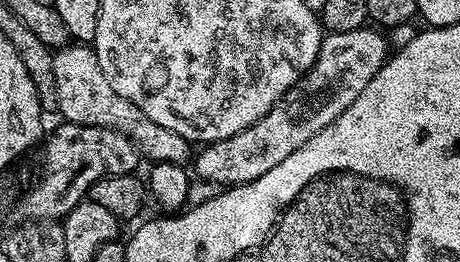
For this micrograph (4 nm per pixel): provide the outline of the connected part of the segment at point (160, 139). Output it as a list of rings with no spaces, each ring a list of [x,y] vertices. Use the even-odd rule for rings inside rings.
[[[72,42],[59,49],[53,55],[52,61],[54,62],[54,82],[58,86],[59,115],[64,116],[63,119],[67,123],[118,130],[122,134],[126,134],[126,138],[130,138],[130,142],[136,147],[141,157],[152,164],[172,162],[187,165],[193,159],[194,148],[186,138],[174,134],[174,130],[166,130],[166,126],[158,126],[158,122],[150,122],[150,118],[146,118],[146,114],[142,114],[142,110],[138,110],[138,106],[134,106],[130,102],[130,98],[122,98],[122,94],[118,94],[118,90],[114,90],[114,86],[110,86],[110,82],[106,82],[106,74],[102,74],[102,66],[98,66],[95,47]]]

